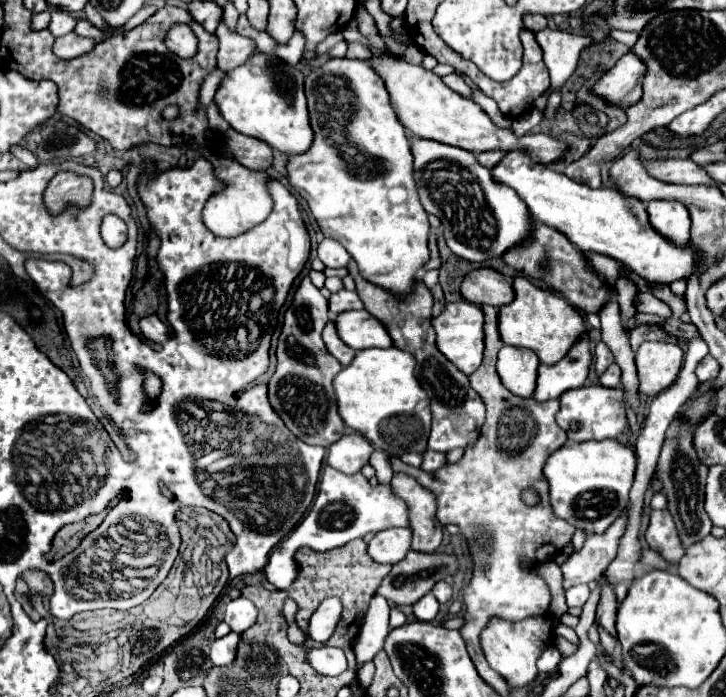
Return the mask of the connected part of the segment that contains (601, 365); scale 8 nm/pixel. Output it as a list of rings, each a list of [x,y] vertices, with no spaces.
[[[598,342],[596,350],[594,350],[594,370],[596,370],[596,374],[600,376],[612,362],[614,362],[614,356],[608,350],[608,346],[604,342]]]

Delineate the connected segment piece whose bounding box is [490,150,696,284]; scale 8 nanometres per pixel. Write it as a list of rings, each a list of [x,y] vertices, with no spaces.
[[[514,150],[508,152],[492,170],[490,170],[494,182],[510,186],[512,190],[516,190],[516,194],[524,200],[528,212],[530,212],[530,220],[532,224],[546,224],[552,226],[556,230],[560,230],[576,248],[580,248],[582,252],[596,252],[596,254],[604,254],[610,256],[622,264],[626,264],[630,270],[634,270],[640,278],[648,280],[648,282],[658,282],[658,284],[670,284],[678,278],[688,278],[694,270],[696,264],[696,254],[692,250],[692,246],[688,244],[686,248],[676,248],[672,242],[668,242],[666,238],[662,238],[650,224],[648,224],[648,214],[646,214],[646,204],[636,200],[636,198],[626,198],[622,194],[618,194],[612,188],[590,188],[578,182],[568,180],[564,174],[558,174],[542,164],[532,162],[524,152]]]

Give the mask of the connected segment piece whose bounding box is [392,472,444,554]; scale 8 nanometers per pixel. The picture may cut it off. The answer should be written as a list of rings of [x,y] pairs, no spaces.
[[[396,472],[392,478],[392,490],[406,500],[410,526],[412,526],[412,550],[416,552],[436,552],[442,544],[442,524],[436,518],[436,498],[434,494],[420,486],[412,476]]]

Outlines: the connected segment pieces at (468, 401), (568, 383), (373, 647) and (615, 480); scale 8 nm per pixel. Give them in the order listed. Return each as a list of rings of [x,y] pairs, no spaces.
[[[354,260],[348,264],[348,270],[356,282],[356,292],[360,294],[364,308],[386,326],[396,348],[412,352],[416,358],[414,374],[422,384],[422,388],[428,392],[428,398],[432,402],[432,432],[428,438],[428,450],[450,452],[454,448],[466,448],[472,442],[476,442],[480,426],[484,424],[486,408],[482,398],[470,388],[468,376],[462,374],[456,366],[452,366],[452,362],[448,362],[448,358],[444,358],[444,354],[440,354],[440,350],[436,348],[430,290],[420,280],[416,280],[416,290],[412,290],[412,294],[404,298],[404,302],[396,302],[396,298],[392,298],[388,290],[380,290],[372,286],[372,282],[366,282],[360,276]]]
[[[586,336],[578,340],[578,344],[558,364],[552,366],[540,364],[534,398],[538,402],[546,402],[552,398],[560,398],[566,390],[584,386],[590,366],[592,366],[592,354]]]
[[[374,596],[370,600],[370,606],[364,614],[364,624],[360,628],[358,634],[358,644],[354,646],[354,654],[356,654],[356,670],[360,670],[360,666],[368,660],[372,660],[384,646],[384,638],[390,632],[388,626],[388,614],[390,614],[390,606],[382,596]]]
[[[618,440],[566,442],[546,462],[544,474],[550,482],[550,502],[562,520],[586,534],[602,534],[624,512],[634,482],[636,456]]]

